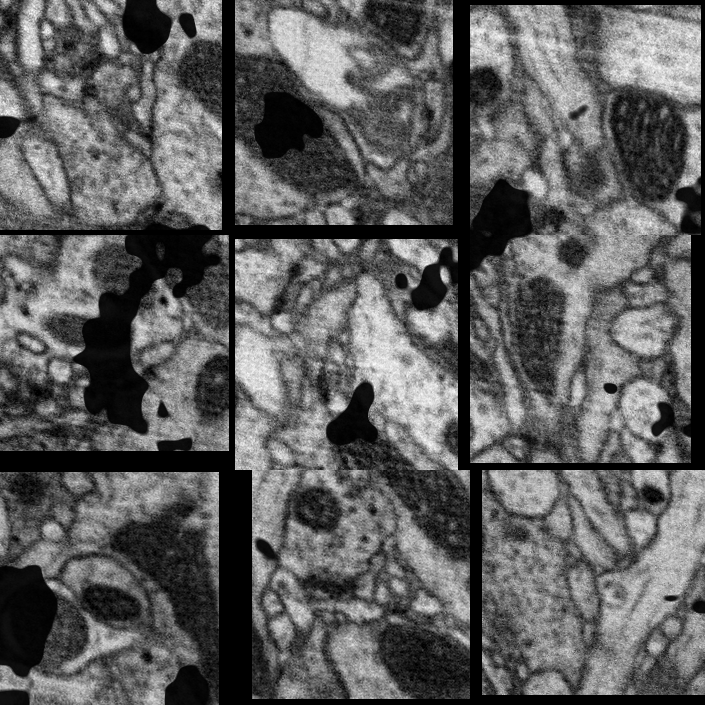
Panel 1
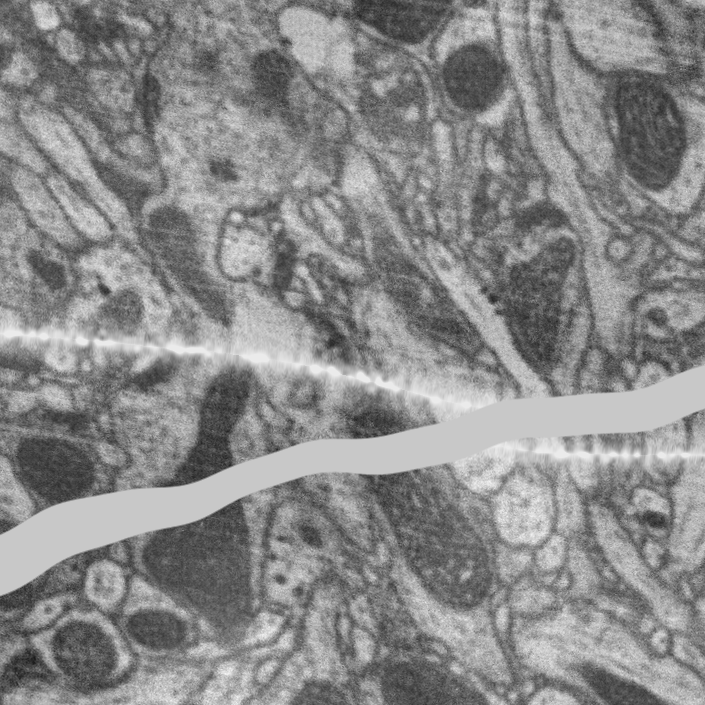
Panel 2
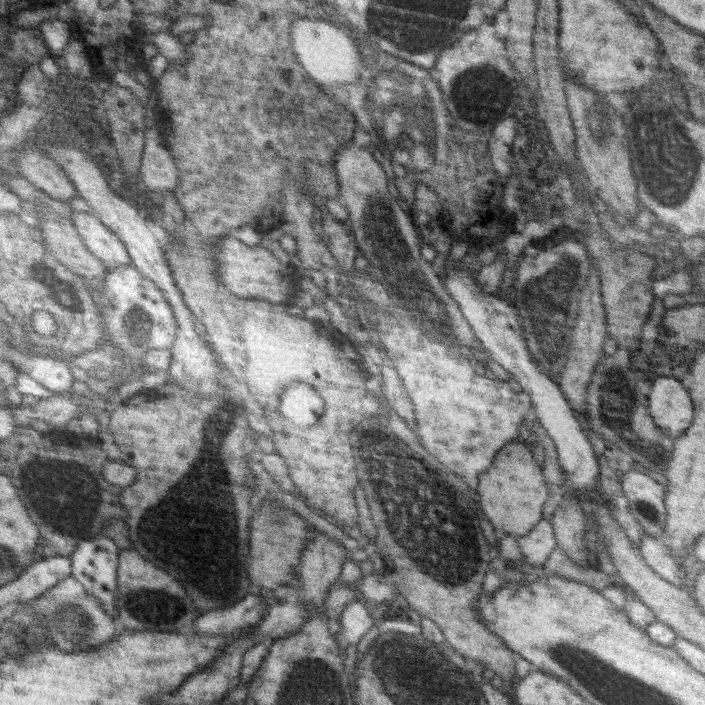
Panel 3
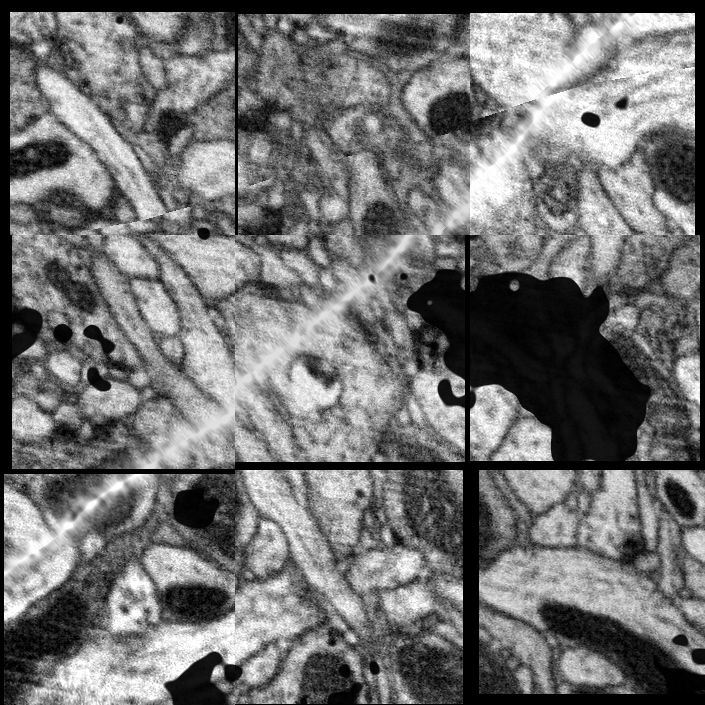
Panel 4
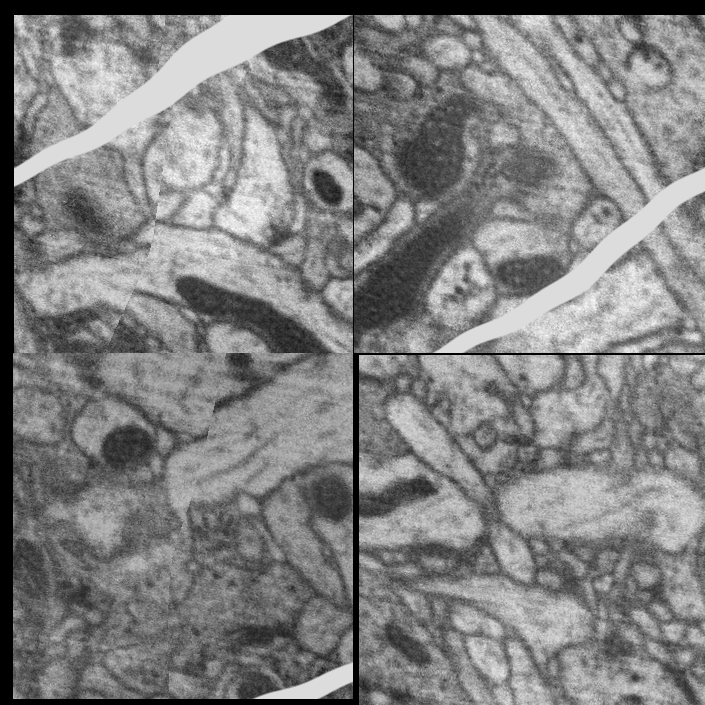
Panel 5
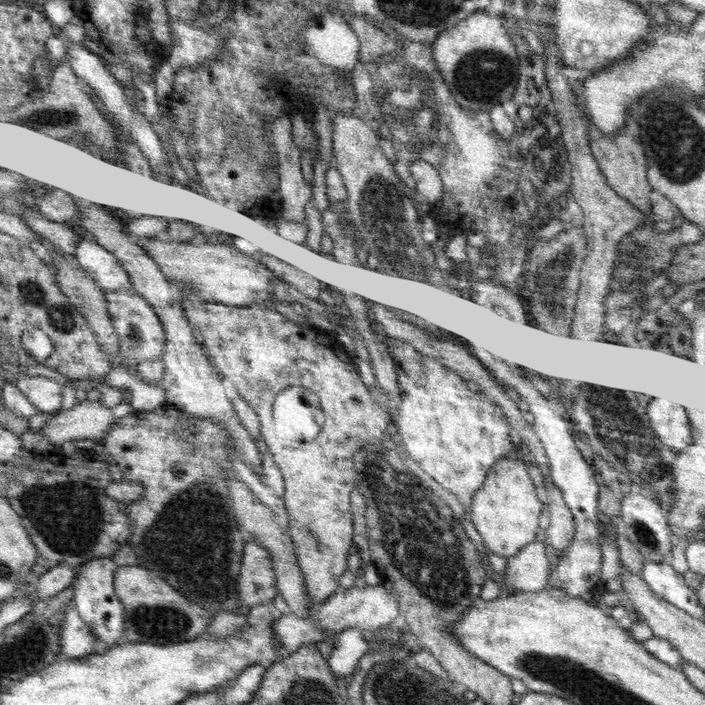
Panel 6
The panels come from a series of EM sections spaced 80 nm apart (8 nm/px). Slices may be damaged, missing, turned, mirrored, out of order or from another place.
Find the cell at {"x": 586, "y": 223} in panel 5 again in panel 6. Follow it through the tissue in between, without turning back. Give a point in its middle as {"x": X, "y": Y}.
{"x": 258, "y": 585}

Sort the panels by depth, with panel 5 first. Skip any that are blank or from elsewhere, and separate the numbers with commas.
5, 4, 6, 3, 2, 1

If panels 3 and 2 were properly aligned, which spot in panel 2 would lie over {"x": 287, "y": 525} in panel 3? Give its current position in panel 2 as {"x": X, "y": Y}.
{"x": 298, "y": 542}

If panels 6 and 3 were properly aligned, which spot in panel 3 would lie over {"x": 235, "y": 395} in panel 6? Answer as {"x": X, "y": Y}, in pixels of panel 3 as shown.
{"x": 238, "y": 383}

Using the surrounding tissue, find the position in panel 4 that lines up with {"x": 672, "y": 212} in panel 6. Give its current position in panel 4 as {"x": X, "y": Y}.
{"x": 675, "y": 234}

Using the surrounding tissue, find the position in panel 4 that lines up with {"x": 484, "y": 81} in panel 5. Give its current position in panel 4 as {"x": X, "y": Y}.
{"x": 157, "y": 422}

